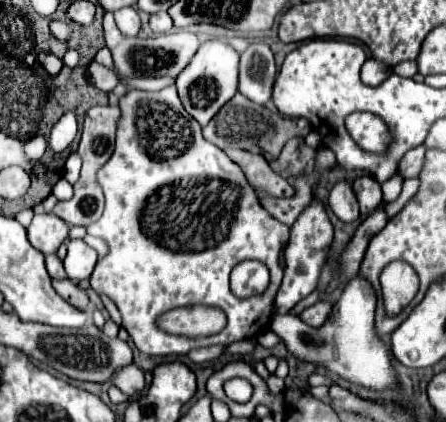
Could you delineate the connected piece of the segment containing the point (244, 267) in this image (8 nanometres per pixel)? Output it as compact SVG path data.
M244 260L240 262L230 276L232 292L238 298L262 294L270 284L268 268L257 260Z

